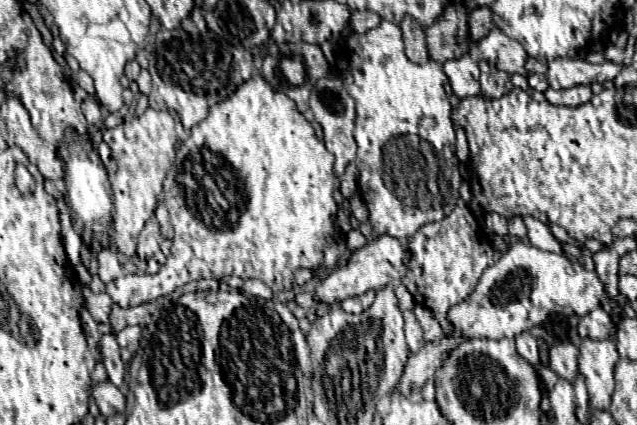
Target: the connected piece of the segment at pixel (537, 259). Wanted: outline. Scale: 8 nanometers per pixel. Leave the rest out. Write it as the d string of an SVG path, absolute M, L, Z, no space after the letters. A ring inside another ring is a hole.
M515 243L501 256L501 259L487 267L487 271L483 271L479 279L477 289L459 305L451 307L449 311L449 321L459 327L463 331L465 337L473 339L473 337L493 337L493 339L501 339L501 337L517 337L523 331L529 331L531 327L543 323L551 313L563 313L563 315L579 315L580 322L577 331L582 339L589 337L587 335L587 319L583 319L585 315L589 315L595 307L602 307L605 293L603 293L603 285L599 283L599 277L595 271L585 271L577 261L569 261L563 255L557 253L549 253L549 251L541 251L535 249L531 245L525 243Z

